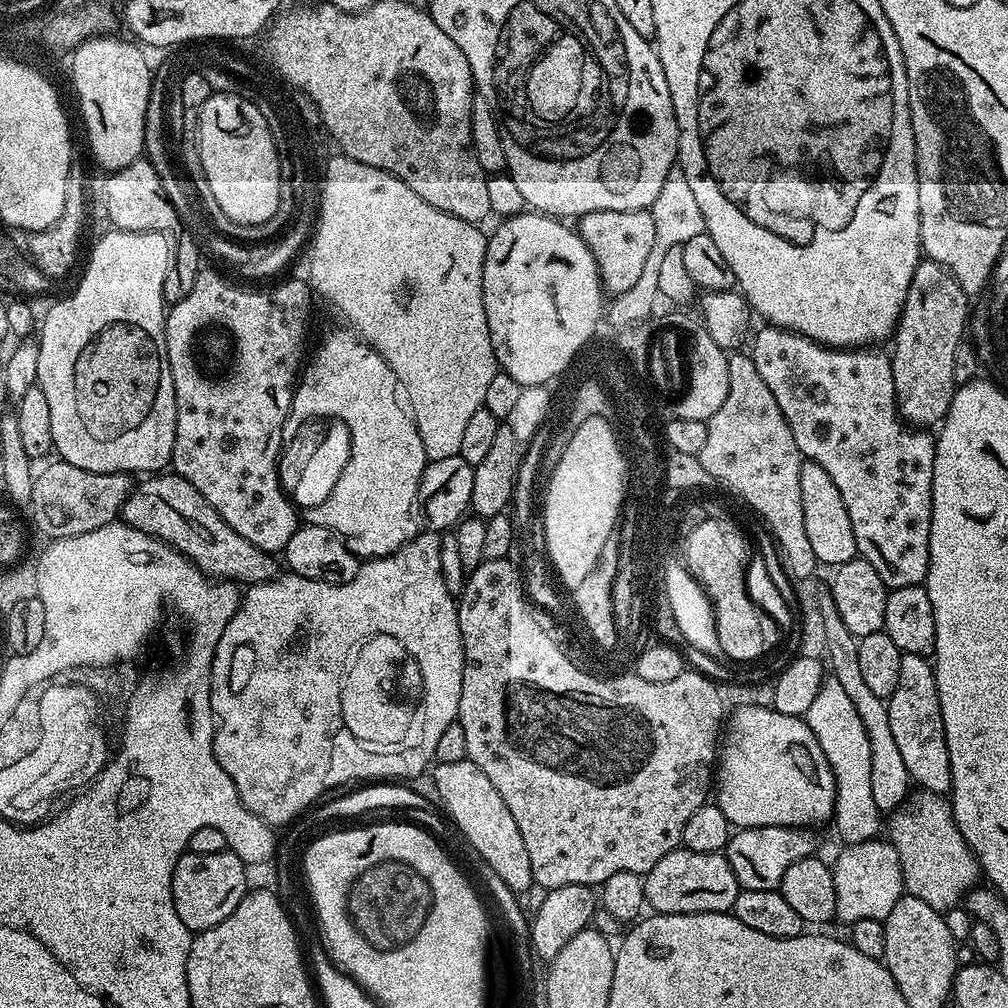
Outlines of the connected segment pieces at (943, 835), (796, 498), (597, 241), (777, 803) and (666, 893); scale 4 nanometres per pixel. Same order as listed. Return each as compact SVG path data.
M921 791L919 795L916 812L897 810L891 813L887 839L896 847L900 859L905 893L922 898L926 906L934 906L934 910L945 914L981 883L982 873L976 856L954 822L951 807L931 792Z
M740 350L733 351L728 357L728 369L730 370L730 386L726 390L726 402L722 402L722 406L718 406L718 410L714 410L714 414L707 421L706 442L703 443L702 450L698 455L699 467L703 469L705 473L708 471L718 483L725 484L730 491L737 492L737 494L768 523L768 525L766 525L767 531L771 533L772 539L779 549L780 565L788 576L788 579L792 582L808 580L815 574L816 568L818 569L818 561L814 558L814 549L810 546L810 541L806 539L806 522L802 514L802 486L800 485L800 465L802 463L802 457L798 446L794 442L794 434L790 430L790 426L786 422L786 418L782 414L778 402L774 398L774 394L770 394L770 386L766 386L766 382L762 382L762 374L758 374L758 366L754 366L751 355L745 354Z
M598 210L579 217L578 231L600 271L600 283L605 293L613 297L630 290L646 267L646 258L654 245L654 218L651 211Z
M741 704L737 712L727 717L722 732L722 747L718 752L718 767L714 772L714 803L726 814L728 823L737 829L782 826L807 829L808 824L831 821L836 811L836 783L830 762L822 754L818 740L807 719L787 716L775 708L756 704Z
M683 846L666 854L666 858L658 858L656 865L644 876L644 898L647 907L656 914L731 912L741 890L724 852L698 854Z

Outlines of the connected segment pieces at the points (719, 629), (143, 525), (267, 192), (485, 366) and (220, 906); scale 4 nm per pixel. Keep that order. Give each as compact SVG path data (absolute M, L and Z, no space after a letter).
M709 518L683 537L683 563L695 580L700 581L712 601L718 642L729 661L749 662L759 659L777 647L775 622L751 600L747 592L747 568L750 557L748 540L732 520Z
M173 472L156 474L143 480L146 481L133 487L120 515L132 528L178 549L202 573L214 580L253 585L279 575L279 561L271 553L264 552L231 530L190 482Z
M213 91L201 108L199 146L206 182L227 218L240 224L258 224L274 216L274 212L278 210L282 169L275 138L271 136L270 126L267 125L264 114L259 112L258 106L234 93Z
M335 160L328 169L328 178L322 183L320 192L320 225L316 228L316 237L312 240L312 253L308 256L308 273L306 279L315 295L329 300L346 319L349 320L351 331L355 332L364 343L368 344L390 366L396 375L396 383L403 395L412 399L416 409L410 415L415 423L418 434L422 438L422 446L429 460L460 455L460 439L474 410L484 406L486 390L490 387L490 378L498 370L494 346L490 342L490 326L486 326L484 313L484 295L482 294L482 270L486 258L488 236L483 227L466 222L462 218L454 218L434 206L430 202L422 202L406 182L394 178L394 174L378 170L374 166L353 164L349 160Z
M225 850L214 854L187 851L178 866L174 866L174 910L193 934L210 930L210 926L218 926L222 918L230 918L230 914L234 914L234 906L238 906L249 892L244 865L231 850Z

